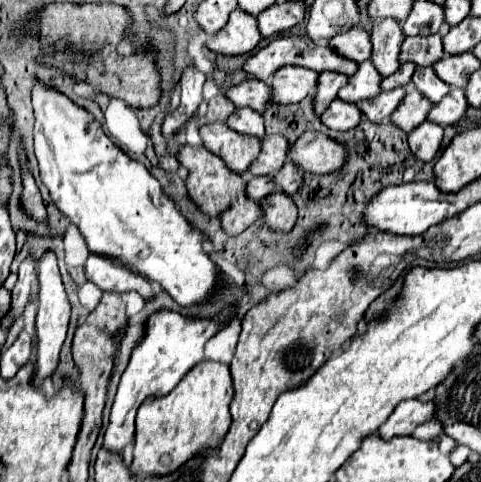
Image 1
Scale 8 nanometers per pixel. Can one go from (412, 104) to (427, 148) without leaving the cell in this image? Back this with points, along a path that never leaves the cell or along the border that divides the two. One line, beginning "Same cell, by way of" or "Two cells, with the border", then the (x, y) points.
Two cells, with the border (407, 135), (409, 135), (415, 128), (418, 128), (423, 122), (426, 121)

